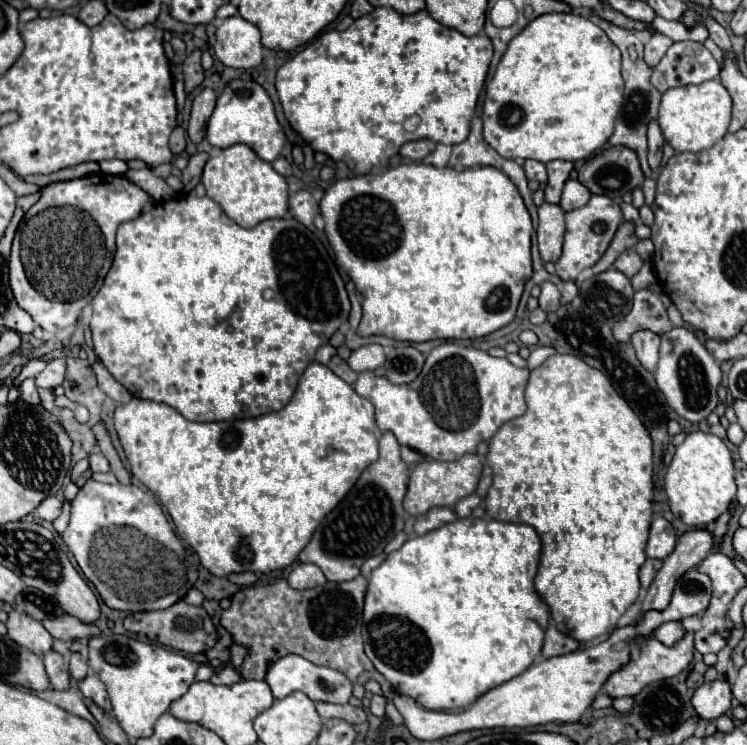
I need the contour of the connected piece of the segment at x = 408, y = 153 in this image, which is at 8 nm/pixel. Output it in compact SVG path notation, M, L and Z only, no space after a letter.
M419 139L419 141L405 143L399 153L401 153L401 157L407 157L411 161L423 161L435 147L437 147L437 143L433 143L429 139Z

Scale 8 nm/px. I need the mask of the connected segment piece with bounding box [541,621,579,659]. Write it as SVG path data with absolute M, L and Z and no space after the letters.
M551 621L549 627L545 629L545 643L543 643L543 649L541 649L543 659L565 655L565 653L571 653L571 651L577 651L577 649L579 649L579 643L575 639L567 637L567 635L559 633L555 623Z

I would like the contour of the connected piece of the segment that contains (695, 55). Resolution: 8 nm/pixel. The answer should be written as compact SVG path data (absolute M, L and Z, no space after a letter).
M673 43L659 65L653 69L651 83L663 93L671 87L717 79L721 67L703 43Z

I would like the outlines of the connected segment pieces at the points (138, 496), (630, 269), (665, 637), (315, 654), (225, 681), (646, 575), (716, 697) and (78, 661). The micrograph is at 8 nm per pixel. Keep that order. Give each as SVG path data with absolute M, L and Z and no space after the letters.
M87 479L85 485L79 489L77 497L75 497L73 503L71 503L69 525L67 525L67 529L63 531L61 537L63 537L63 543L67 545L67 549L69 549L69 551L73 553L73 557L77 559L77 563L79 563L81 571L85 573L85 577L95 585L95 589L97 589L97 593L101 595L101 599L105 601L105 605L111 607L111 609L119 609L119 611L161 611L161 609L167 609L167 607L175 605L177 601L181 601L181 599L187 595L187 591L193 587L193 583L197 581L197 571L195 571L195 569L191 571L191 569L187 567L187 563L185 563L185 557L187 557L185 547L181 545L179 537L173 533L173 529L171 529L171 525L169 525L169 521L167 521L161 505L159 505L159 501L155 499L153 493L143 491L143 489L137 487L137 485L121 485L121 483L107 485L107 483L99 483L99 481L95 481L95 479Z
M635 249L623 251L623 253L617 257L617 261L615 261L615 269L623 271L623 275L627 275L627 277L633 277L633 275L641 269L641 265L643 265L643 261L641 261L641 257L635 253Z
M669 621L669 623L663 623L663 625L659 625L657 629L655 629L655 633L653 633L661 643L665 643L665 645L673 645L677 639L681 639L683 635L685 635L685 629L681 629L681 625L679 623L675 623L675 621Z
M279 579L265 587L243 587L233 595L233 603L221 615L221 625L233 635L233 641L249 647L249 655L241 665L243 679L265 679L267 661L277 661L285 655L301 655L311 663L325 665L341 671L349 681L357 681L363 671L373 671L373 663L367 659L361 641L361 619L363 619L363 601L365 601L367 579L351 579L343 583L325 583L307 591L295 591L287 579Z
M229 665L229 667L225 667L225 669L221 669L221 671L217 671L215 675L213 675L213 679L211 679L213 683L217 683L217 685L231 685L231 683L237 683L237 681L241 681L241 675Z
M647 559L643 563L643 567L639 571L639 579L641 579L641 587L643 589L647 589L651 585L651 581L657 575L657 571L661 569L661 565L663 565L663 561L659 561L659 559Z
M719 677L713 683L701 685L693 693L691 705L693 705L693 709L701 721L711 721L711 719L725 715L731 709L731 687L729 687L729 683L723 677Z
M73 653L69 659L69 673L75 681L81 681L89 673L87 665L87 655L85 653Z

